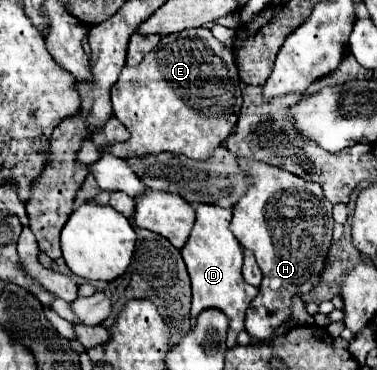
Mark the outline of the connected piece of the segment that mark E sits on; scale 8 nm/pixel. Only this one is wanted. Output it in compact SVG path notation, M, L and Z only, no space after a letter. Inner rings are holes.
M206 27L170 33L160 39L160 47L152 49L140 65L124 67L112 87L114 117L130 131L130 139L104 147L86 139L76 153L76 161L88 165L104 153L128 157L130 153L146 155L160 151L206 159L236 127L240 107L242 91L232 49L220 43Z

